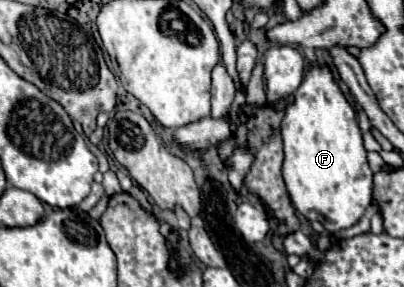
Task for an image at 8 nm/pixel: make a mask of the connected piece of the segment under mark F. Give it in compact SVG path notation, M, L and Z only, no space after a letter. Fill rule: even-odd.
M310 65L310 69L304 73L304 79L294 93L294 101L286 105L280 133L284 141L284 181L296 211L310 221L320 221L330 233L352 227L370 207L372 171L366 161L366 149L362 145L356 111L348 103L346 95L340 91L328 65Z

